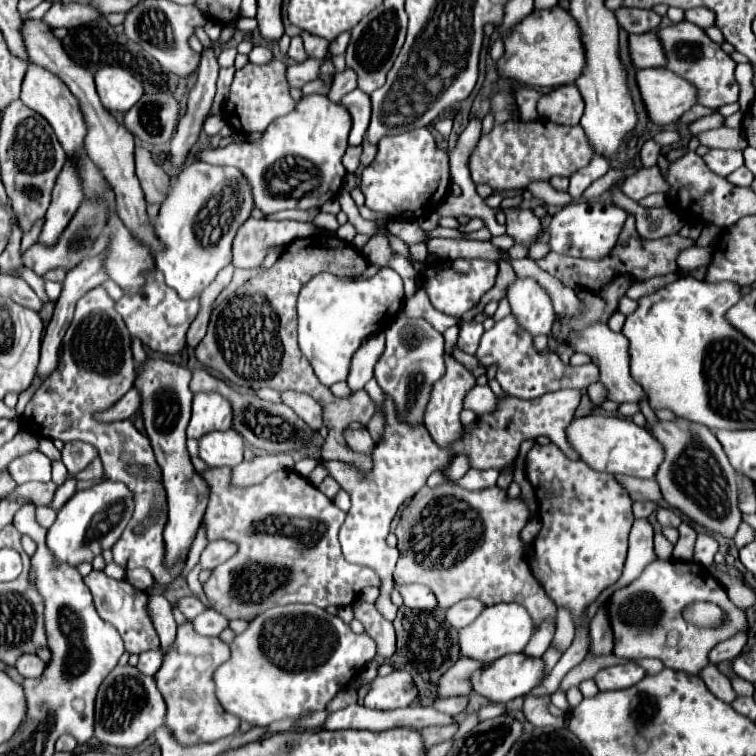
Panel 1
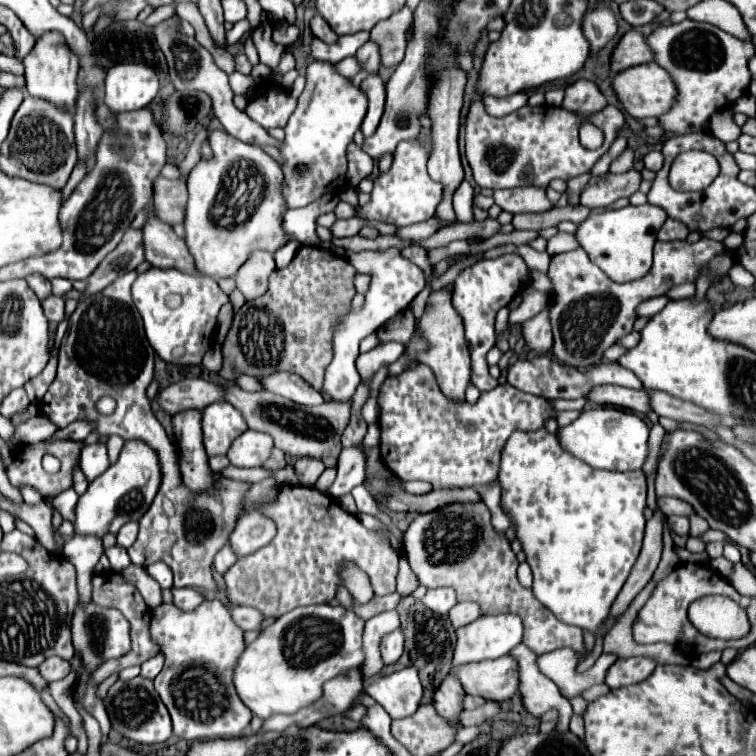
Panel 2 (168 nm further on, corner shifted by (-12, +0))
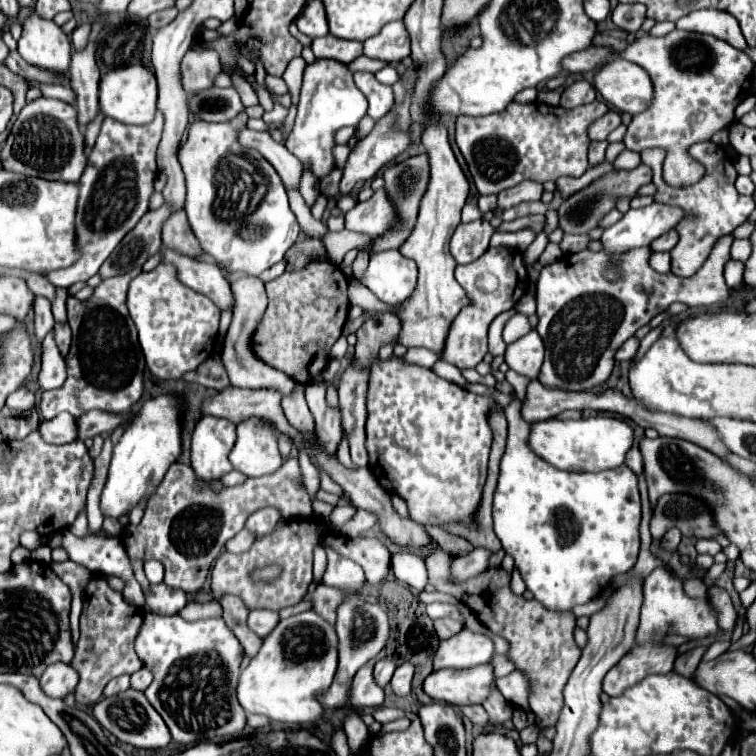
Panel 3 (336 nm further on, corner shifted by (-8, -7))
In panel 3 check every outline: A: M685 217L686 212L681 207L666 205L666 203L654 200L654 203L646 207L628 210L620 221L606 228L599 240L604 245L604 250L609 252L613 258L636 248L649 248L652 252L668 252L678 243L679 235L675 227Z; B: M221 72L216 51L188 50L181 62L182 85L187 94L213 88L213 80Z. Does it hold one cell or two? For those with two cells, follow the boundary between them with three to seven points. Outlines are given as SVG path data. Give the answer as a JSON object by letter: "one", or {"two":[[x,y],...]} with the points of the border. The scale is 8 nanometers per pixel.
{"A":{"two":[[674,229],[663,232],[649,247]]},"B":"one"}

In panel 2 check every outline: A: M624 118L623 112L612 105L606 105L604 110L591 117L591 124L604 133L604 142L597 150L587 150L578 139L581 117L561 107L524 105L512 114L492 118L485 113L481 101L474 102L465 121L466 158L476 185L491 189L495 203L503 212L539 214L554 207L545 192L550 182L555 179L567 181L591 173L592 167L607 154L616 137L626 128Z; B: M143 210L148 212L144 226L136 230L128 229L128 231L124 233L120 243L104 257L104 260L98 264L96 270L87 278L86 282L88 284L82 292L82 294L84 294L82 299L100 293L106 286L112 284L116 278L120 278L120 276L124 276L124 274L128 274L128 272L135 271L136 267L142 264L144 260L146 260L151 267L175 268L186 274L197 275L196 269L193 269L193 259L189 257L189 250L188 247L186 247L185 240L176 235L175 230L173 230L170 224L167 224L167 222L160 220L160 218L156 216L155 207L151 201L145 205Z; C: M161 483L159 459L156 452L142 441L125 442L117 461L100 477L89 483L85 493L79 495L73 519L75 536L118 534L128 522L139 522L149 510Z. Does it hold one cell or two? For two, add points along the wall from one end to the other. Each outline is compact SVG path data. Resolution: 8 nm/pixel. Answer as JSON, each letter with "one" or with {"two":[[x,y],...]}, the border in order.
{"A":{"two":[[544,189],[521,186],[499,188],[493,191]]},"B":{"two":[[141,229],[140,236],[142,238],[145,259]]},"C":"one"}

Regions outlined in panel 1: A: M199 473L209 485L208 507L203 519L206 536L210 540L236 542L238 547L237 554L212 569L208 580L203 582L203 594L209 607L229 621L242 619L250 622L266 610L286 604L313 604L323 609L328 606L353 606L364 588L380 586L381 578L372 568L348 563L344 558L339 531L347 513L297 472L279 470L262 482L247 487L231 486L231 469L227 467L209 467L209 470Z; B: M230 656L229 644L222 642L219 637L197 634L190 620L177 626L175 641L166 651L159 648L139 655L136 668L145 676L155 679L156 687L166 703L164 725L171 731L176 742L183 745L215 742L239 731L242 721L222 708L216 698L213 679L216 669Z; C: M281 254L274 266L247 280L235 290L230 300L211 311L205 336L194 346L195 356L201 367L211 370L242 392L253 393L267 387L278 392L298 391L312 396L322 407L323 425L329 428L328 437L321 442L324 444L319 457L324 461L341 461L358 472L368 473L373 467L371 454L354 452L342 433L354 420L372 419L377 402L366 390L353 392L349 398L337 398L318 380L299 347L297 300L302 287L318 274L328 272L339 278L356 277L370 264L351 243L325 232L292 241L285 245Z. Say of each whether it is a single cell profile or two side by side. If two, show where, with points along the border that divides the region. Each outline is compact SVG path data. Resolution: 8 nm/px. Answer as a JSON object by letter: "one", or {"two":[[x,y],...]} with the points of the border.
{"A":"one","B":{"two":[[163,651],[161,663],[153,676]]},"C":"one"}

